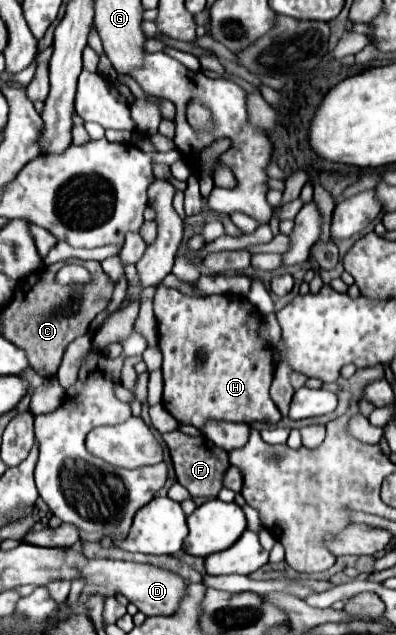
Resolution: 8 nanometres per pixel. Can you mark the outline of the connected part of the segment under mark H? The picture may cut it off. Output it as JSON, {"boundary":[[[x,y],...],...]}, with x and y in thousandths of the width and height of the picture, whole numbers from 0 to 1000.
{"boundary":[[[404,454],[389,466],[389,494],[394,494],[394,504],[399,504],[399,539],[404,539],[404,551],[414,557],[414,573],[409,573],[409,586],[414,586],[414,643],[439,655],[449,658],[449,665],[465,665],[465,668],[485,668],[495,674],[505,674],[520,661],[540,658],[540,661],[576,661],[576,665],[621,665],[621,668],[636,668],[636,665],[672,665],[672,668],[702,668],[712,652],[707,646],[697,643],[697,636],[687,633],[677,614],[682,614],[682,605],[687,605],[687,592],[692,592],[692,583],[687,583],[687,554],[682,554],[682,545],[652,529],[652,517],[657,517],[657,494],[652,501],[631,501],[631,491],[636,491],[636,482],[631,476],[611,472],[611,469],[596,469],[596,466],[525,466],[525,469],[475,469],[465,466],[460,460],[409,460],[414,454]]]}

